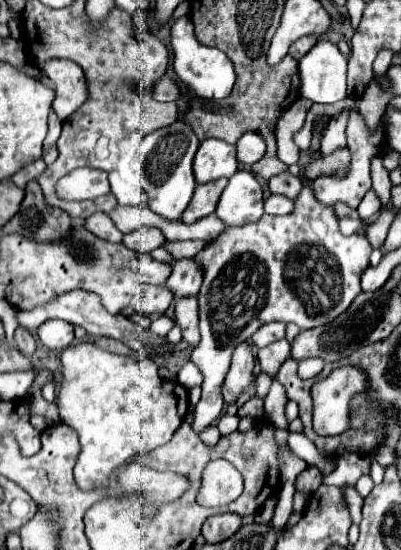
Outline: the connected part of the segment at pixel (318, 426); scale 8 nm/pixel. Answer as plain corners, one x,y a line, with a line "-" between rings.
348,366
348,368
338,368
334,370
328,378
316,382
312,386
312,398
314,398
314,430
322,436
336,436
342,434
344,430
348,430
348,404
350,398
356,392
362,392
368,386
366,382
366,374
362,374
362,370

